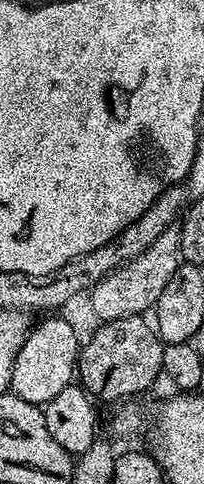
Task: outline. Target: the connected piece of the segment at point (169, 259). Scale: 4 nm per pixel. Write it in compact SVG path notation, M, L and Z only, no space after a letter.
M179 225L171 226L166 228L162 236L158 236L137 258L122 264L114 272L106 275L98 285L92 287L87 295L96 320L109 322L110 320L122 320L122 316L147 315L162 296L162 288L170 284L170 276L174 276L174 272L178 272L178 268L182 265L181 252L180 227Z

